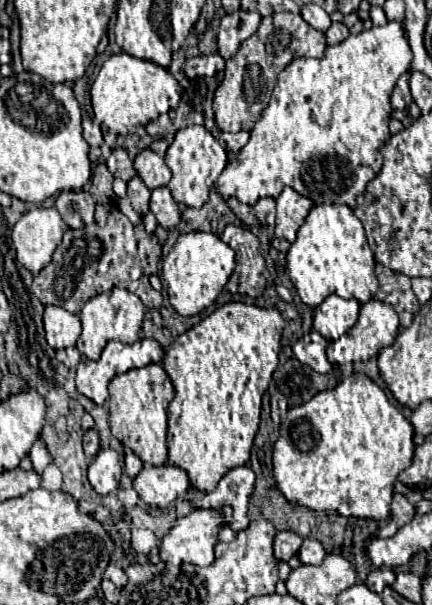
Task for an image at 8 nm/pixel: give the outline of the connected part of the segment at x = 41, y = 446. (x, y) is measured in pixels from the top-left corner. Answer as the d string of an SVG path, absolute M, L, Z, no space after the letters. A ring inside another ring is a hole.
M41 439L33 445L29 457L31 457L31 461L33 461L33 469L39 471L39 475L41 475L43 469L51 463L51 457L49 457L49 453L47 453L47 447L45 447L45 443L43 443Z

